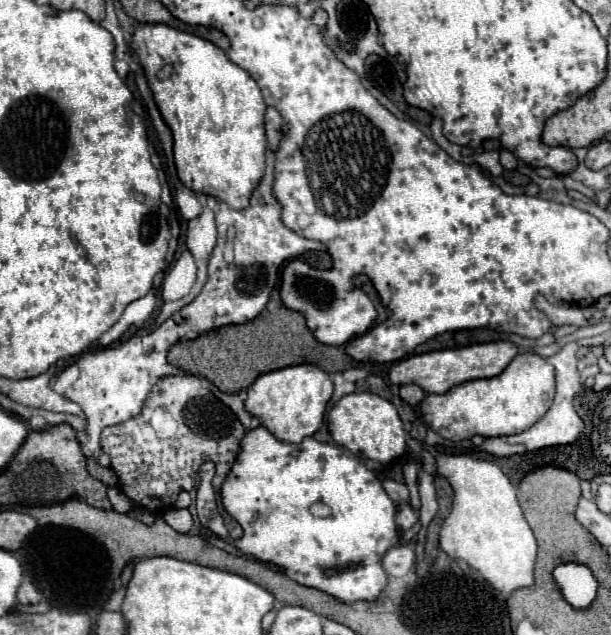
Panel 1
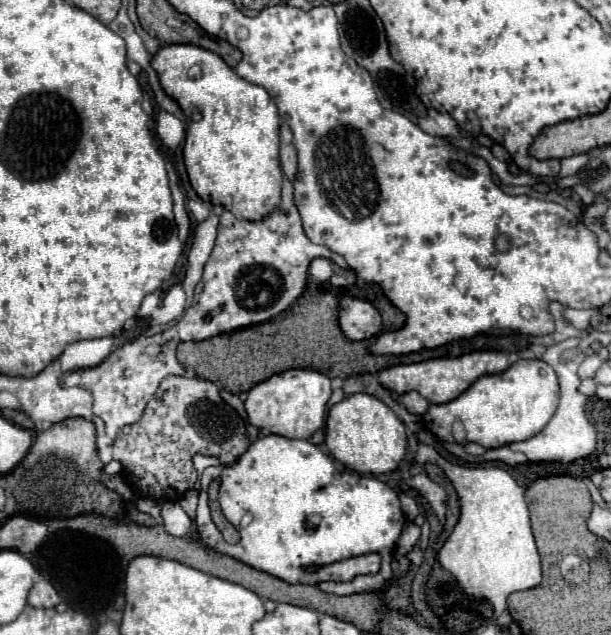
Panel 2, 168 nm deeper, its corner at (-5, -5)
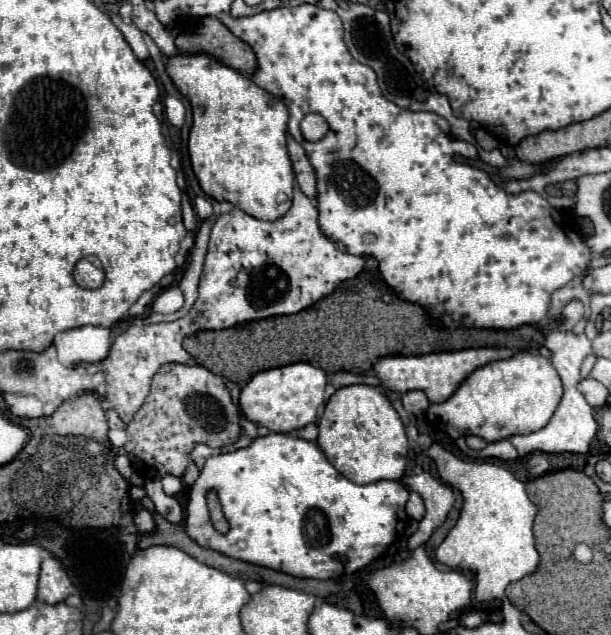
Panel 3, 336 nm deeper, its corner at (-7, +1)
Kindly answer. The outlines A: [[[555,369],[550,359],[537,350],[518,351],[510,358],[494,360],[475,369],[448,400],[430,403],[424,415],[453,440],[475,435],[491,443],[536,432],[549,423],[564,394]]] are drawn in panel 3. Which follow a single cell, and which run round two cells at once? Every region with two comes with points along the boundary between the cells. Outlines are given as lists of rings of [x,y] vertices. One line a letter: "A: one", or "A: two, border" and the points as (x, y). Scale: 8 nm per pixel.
A: one

